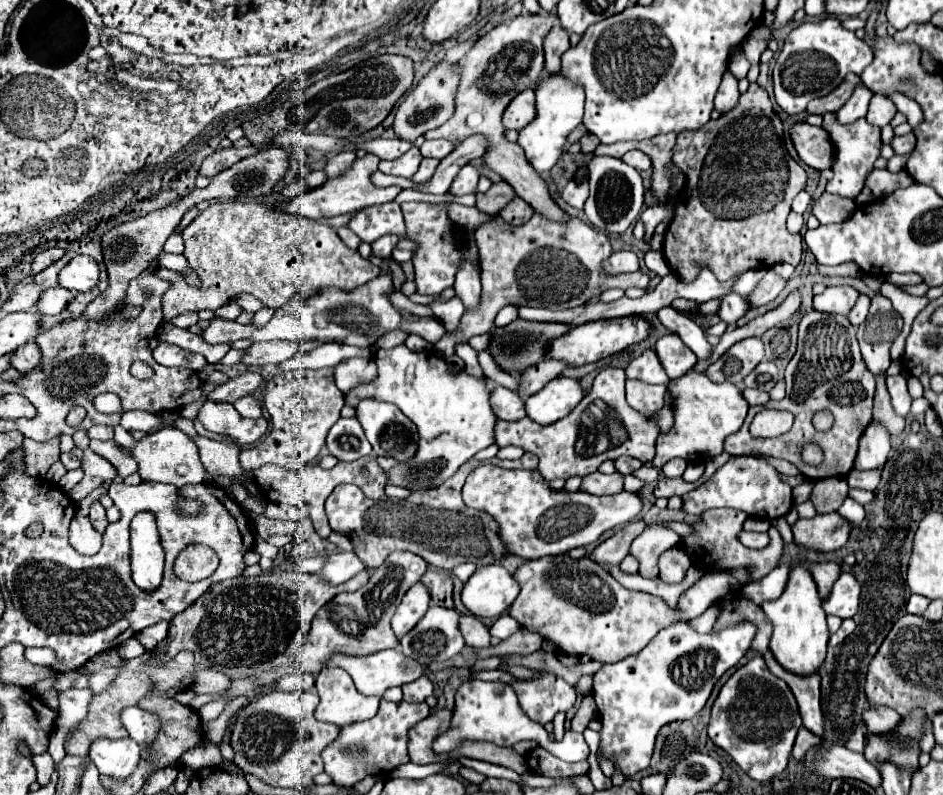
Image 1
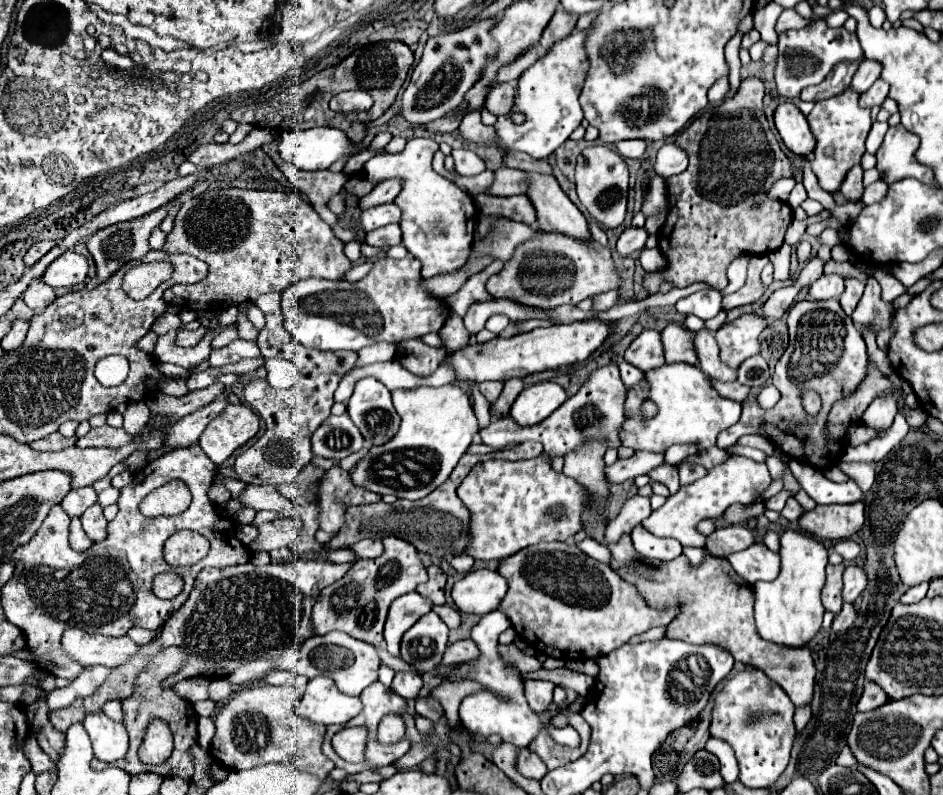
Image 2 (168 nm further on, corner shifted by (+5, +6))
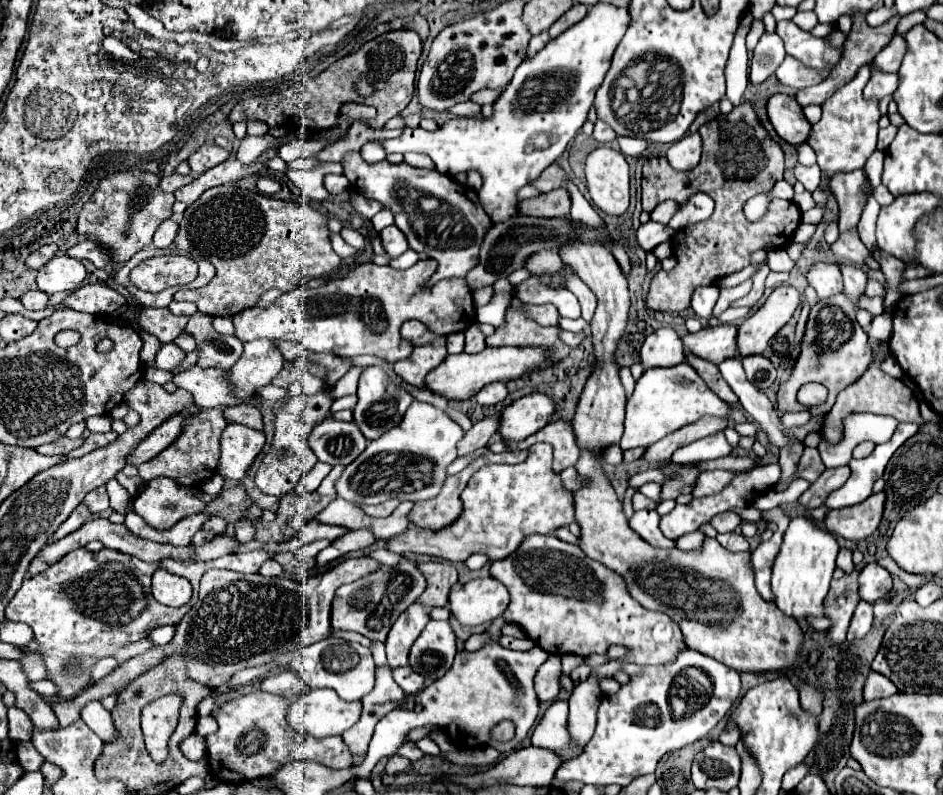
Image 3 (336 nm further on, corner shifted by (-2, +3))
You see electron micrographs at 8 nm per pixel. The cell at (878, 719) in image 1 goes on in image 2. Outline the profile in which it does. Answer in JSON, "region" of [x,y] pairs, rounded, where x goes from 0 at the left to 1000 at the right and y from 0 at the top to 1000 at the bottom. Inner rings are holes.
{"region":[[[918,855],[918,860],[916,860],[916,870],[914,870],[914,878],[910,881],[910,893],[912,893],[912,896],[927,893],[927,891],[935,888],[940,881],[942,881],[942,875],[937,873],[937,868],[935,868],[929,858]]]}

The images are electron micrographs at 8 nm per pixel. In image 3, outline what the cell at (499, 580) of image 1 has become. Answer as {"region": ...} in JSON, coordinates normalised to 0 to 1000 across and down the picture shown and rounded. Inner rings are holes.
{"region":[[[523,726],[502,728],[493,736],[483,736],[476,748],[478,771],[491,786],[521,784],[533,774],[540,761],[540,743]]]}

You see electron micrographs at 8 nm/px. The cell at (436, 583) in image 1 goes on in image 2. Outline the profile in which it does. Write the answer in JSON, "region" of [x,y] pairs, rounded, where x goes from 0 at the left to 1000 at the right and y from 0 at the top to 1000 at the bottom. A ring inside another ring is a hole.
{"region":[[[456,712],[454,725],[456,725],[456,730],[452,735],[445,735],[445,740],[441,740],[441,745],[448,747],[450,752],[454,752],[458,760],[471,760],[473,722],[469,719],[467,712]]]}

